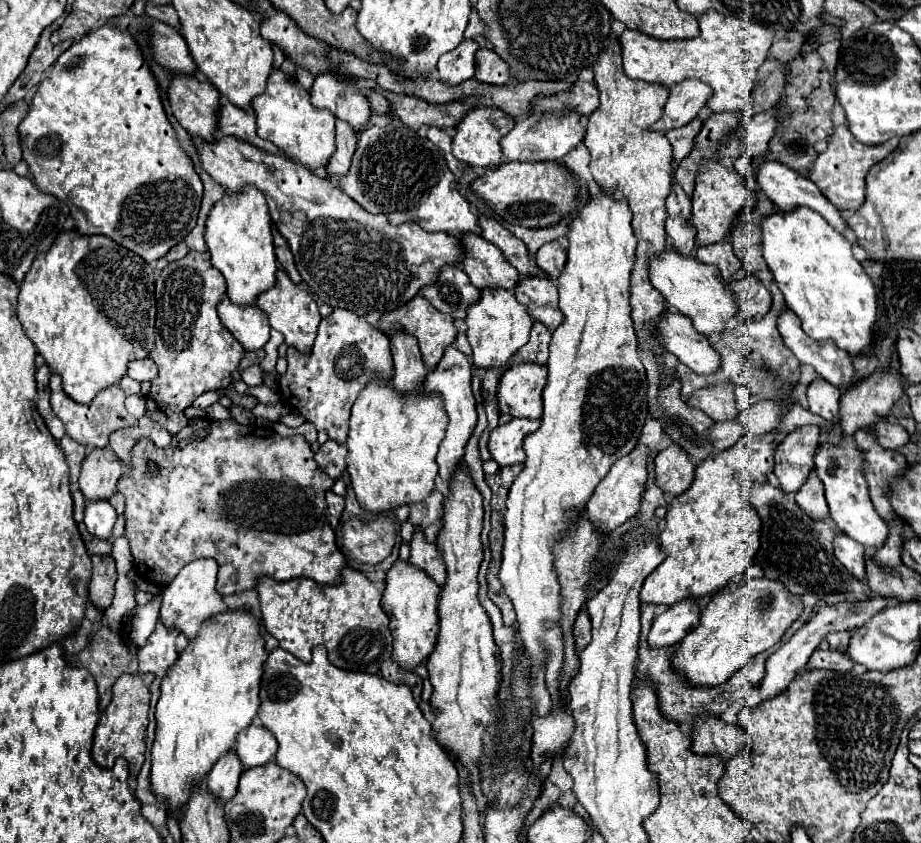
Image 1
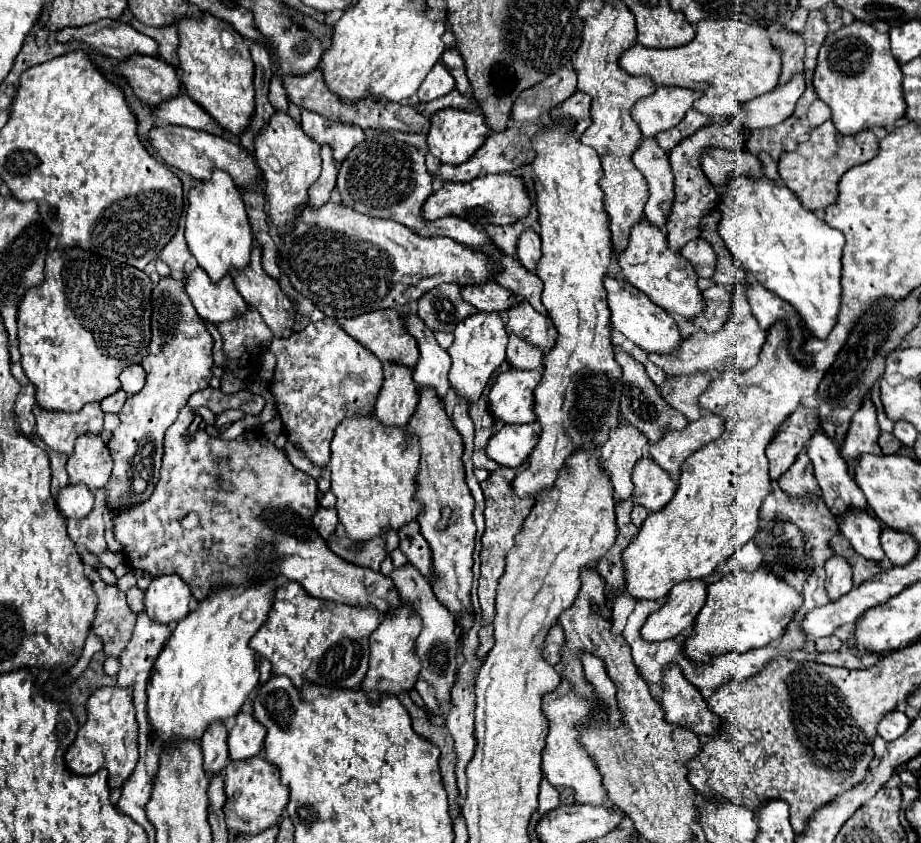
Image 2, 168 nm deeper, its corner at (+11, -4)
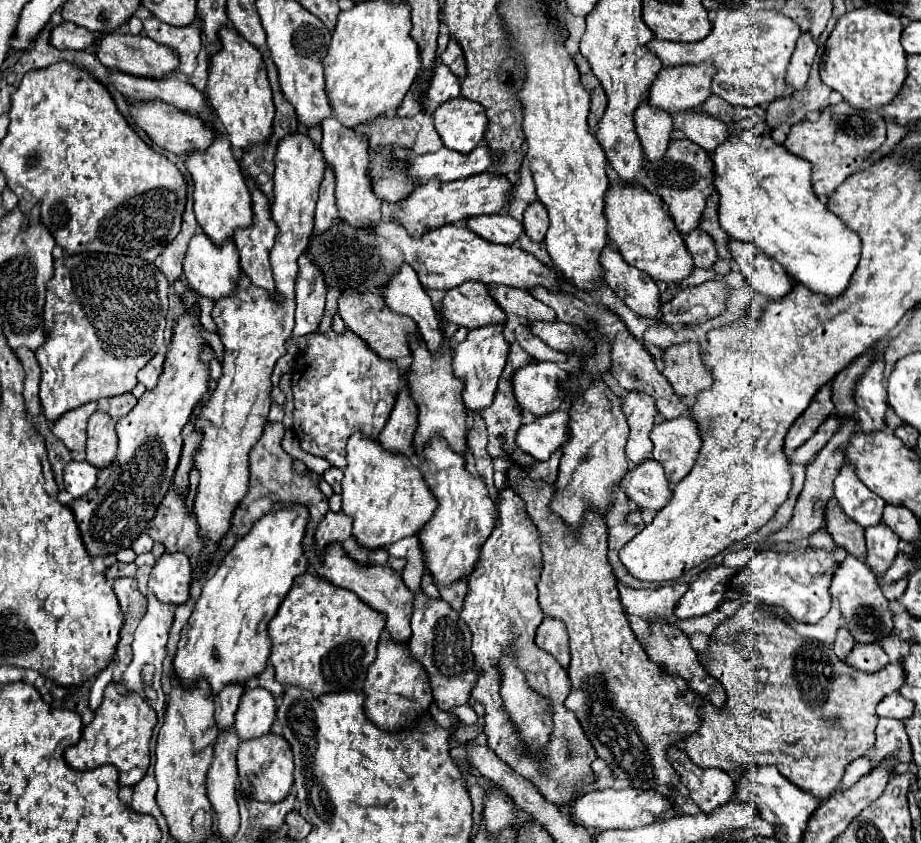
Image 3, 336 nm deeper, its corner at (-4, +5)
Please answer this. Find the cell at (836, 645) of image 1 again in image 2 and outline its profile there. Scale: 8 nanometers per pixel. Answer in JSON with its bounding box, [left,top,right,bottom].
[815,636,843,652]

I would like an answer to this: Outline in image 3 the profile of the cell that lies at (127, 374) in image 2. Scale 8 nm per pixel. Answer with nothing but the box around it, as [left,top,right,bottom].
[138,353,164,389]

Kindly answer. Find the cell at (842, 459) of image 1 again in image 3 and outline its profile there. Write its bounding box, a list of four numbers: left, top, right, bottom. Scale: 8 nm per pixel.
[866,523,900,577]

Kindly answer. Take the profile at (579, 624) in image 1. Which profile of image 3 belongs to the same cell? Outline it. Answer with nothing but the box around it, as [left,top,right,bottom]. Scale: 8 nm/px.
[536,617,570,667]

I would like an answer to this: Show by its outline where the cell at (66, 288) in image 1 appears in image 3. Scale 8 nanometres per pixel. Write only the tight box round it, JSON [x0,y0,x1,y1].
[36,255,168,423]

